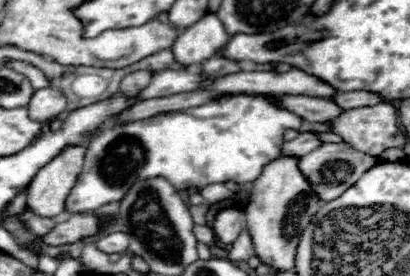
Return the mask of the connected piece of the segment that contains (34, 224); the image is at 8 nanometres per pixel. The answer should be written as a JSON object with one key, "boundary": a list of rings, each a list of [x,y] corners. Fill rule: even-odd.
{"boundary":[[[30,210],[22,212],[22,214],[20,214],[20,220],[22,220],[24,228],[26,228],[28,232],[36,234],[38,238],[42,238],[44,234],[48,234],[48,232],[54,228],[54,220],[48,220],[48,218],[40,218],[40,216],[32,214]]]}

